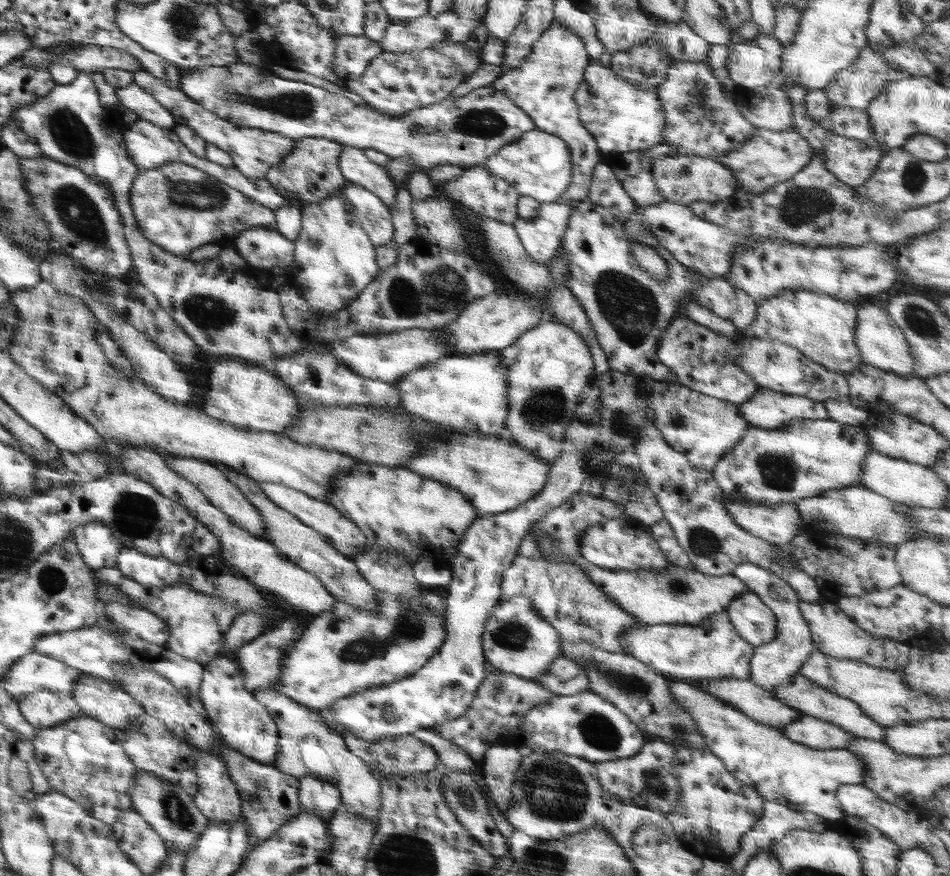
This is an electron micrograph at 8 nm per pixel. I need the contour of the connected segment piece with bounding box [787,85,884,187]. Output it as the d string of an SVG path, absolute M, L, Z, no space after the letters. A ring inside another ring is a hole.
M790 85L788 87L787 95L793 106L793 126L800 131L801 138L804 138L806 142L812 145L812 149L814 149L813 155L824 153L822 161L824 161L826 169L836 175L838 180L851 187L862 185L866 179L870 179L874 174L884 152L876 150L876 148L868 148L868 146L860 144L858 140L828 132L825 125L816 124L814 120L810 120L805 104L805 98L809 91L808 87L802 87L802 85Z

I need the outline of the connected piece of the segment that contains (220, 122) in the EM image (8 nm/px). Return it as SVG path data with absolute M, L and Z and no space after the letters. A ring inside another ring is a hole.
M136 70L132 72L134 83L140 86L152 95L162 106L169 109L175 118L176 126L184 125L196 131L207 143L218 146L220 150L228 152L233 158L233 166L235 166L248 179L256 180L265 177L269 168L278 166L282 162L284 156L288 156L292 152L292 148L296 146L296 139L281 135L279 132L262 131L259 128L250 128L242 125L235 125L216 113L210 112L207 108L189 99L179 88L168 86L160 78L156 78L153 74L144 70Z

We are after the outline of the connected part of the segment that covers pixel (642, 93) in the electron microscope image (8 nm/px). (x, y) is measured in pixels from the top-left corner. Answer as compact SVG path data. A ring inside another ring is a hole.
M590 59L582 82L574 92L582 126L596 139L602 153L629 153L662 143L666 115L656 90L644 90L626 82L598 59Z

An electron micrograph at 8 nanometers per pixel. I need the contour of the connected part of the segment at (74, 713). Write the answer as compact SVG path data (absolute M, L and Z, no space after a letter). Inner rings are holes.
M40 689L17 701L23 718L35 729L52 728L83 716L79 704L72 697L60 696L48 689Z

